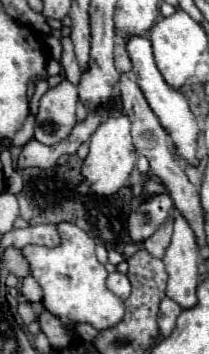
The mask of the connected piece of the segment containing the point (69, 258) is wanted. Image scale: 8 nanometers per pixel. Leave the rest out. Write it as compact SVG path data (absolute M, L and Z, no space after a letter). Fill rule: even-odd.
M59 223L61 245L55 249L27 245L23 249L25 259L31 265L31 275L43 287L43 305L49 313L63 323L89 323L95 329L109 329L123 319L125 307L107 287L107 271L95 257L95 241L81 227L73 223Z

